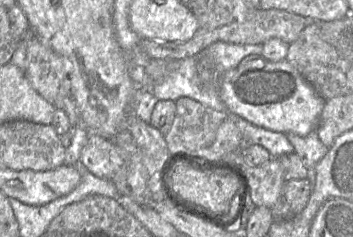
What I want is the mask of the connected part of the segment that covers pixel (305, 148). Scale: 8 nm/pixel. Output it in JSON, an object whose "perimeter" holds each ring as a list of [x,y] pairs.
{"perimeter":[[[316,130],[306,136],[300,136],[294,133],[285,134],[294,147],[294,152],[301,158],[308,170],[308,179],[310,181],[312,192],[316,178],[315,167],[327,154],[329,147],[325,146],[320,141]]]}

